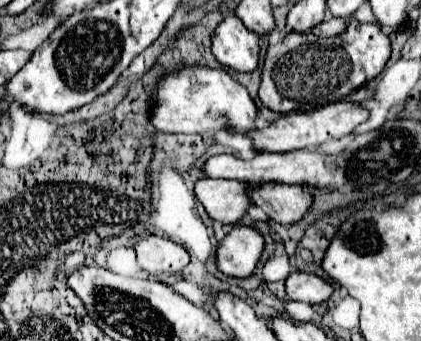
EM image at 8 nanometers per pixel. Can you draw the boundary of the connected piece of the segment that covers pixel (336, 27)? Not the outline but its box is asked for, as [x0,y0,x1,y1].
[316,17,346,35]

